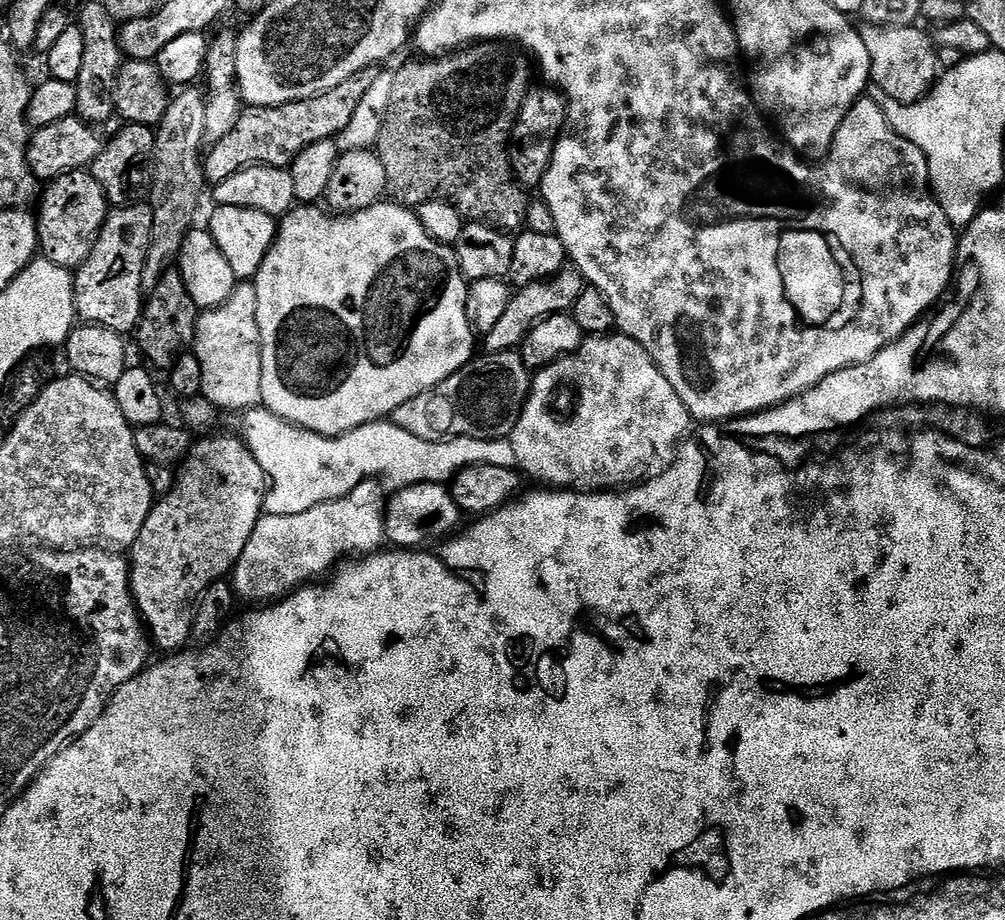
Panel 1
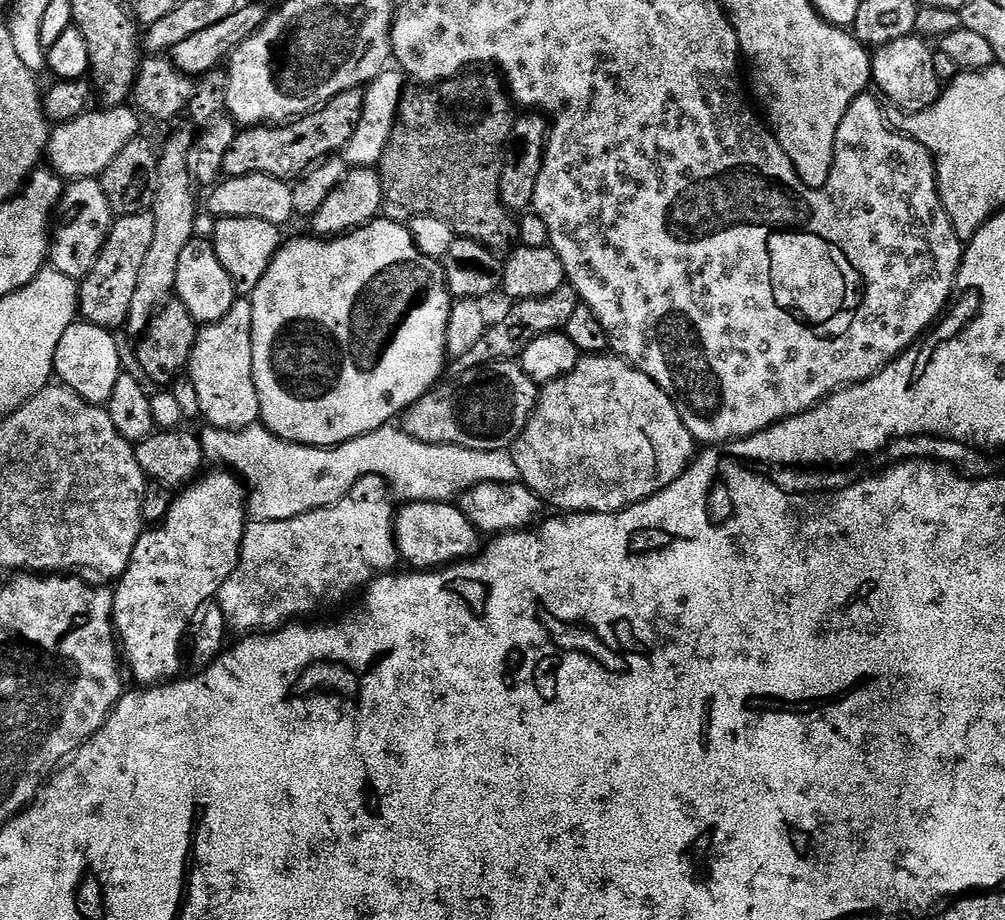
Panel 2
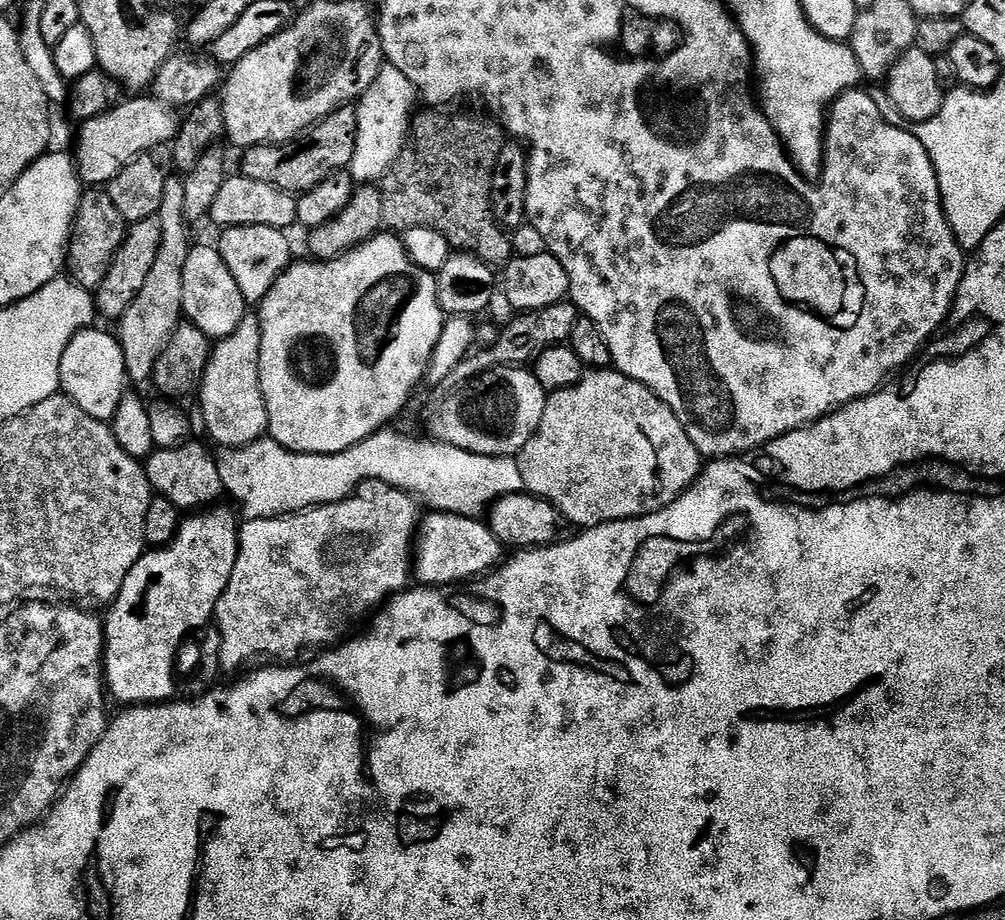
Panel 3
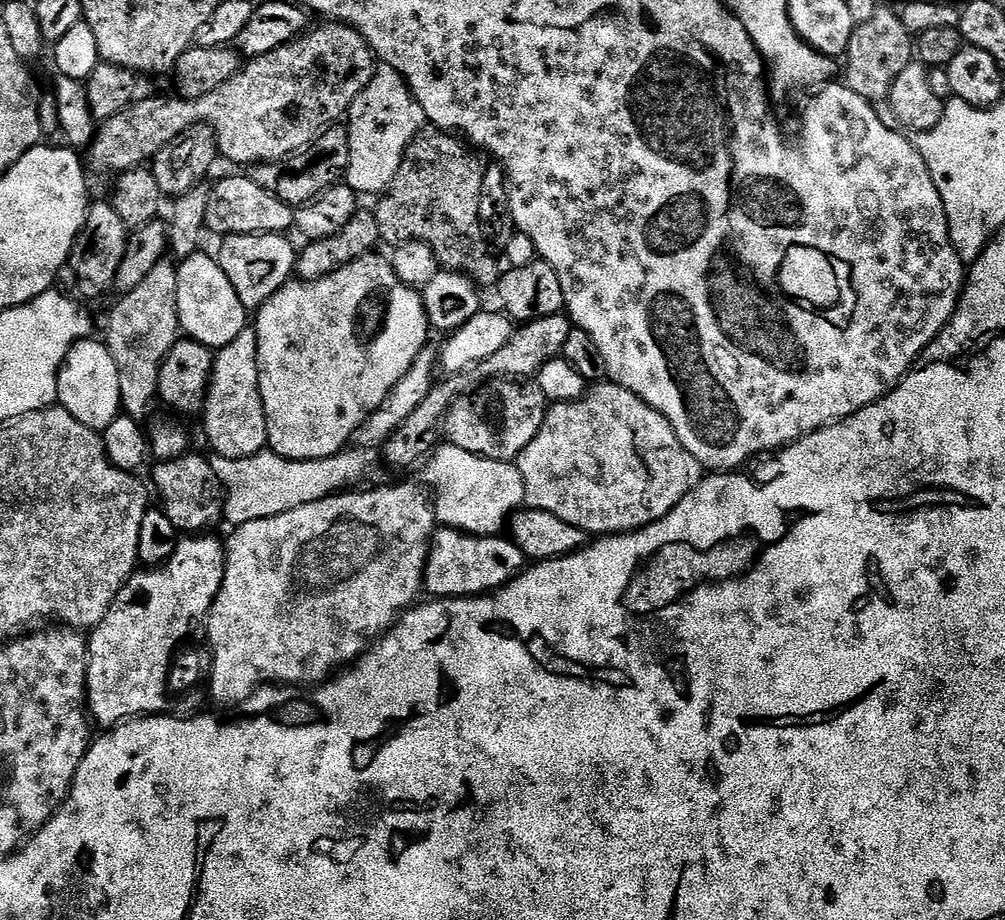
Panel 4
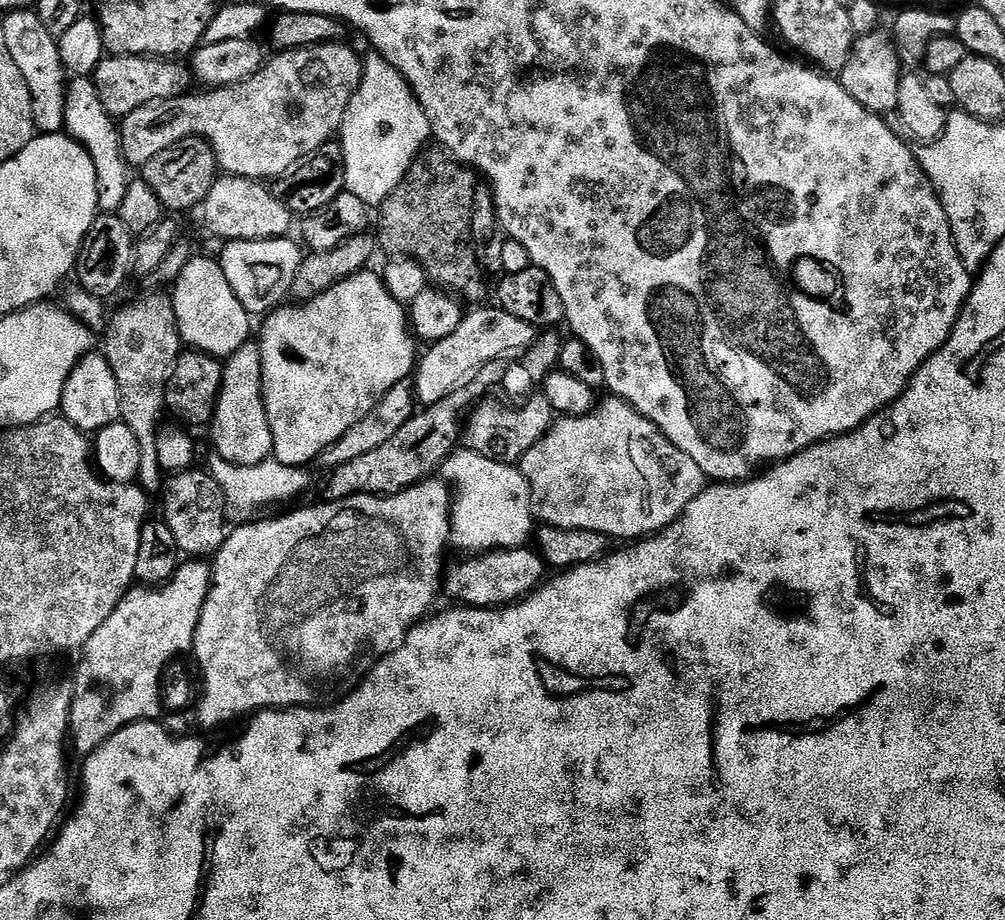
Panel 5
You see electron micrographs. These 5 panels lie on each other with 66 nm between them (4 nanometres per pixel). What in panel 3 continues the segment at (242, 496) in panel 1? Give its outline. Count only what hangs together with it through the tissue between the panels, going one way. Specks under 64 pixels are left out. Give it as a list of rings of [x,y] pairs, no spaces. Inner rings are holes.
[[[212,506],[207,510],[201,511],[199,514],[192,514],[189,518],[181,519],[180,527],[176,530],[176,535],[173,536],[171,544],[167,546],[157,547],[155,550],[145,551],[144,555],[138,558],[138,562],[134,562],[134,566],[130,570],[130,574],[126,574],[126,578],[122,582],[122,590],[117,594],[116,599],[112,601],[110,607],[107,609],[108,620],[103,621],[104,626],[104,682],[106,685],[106,692],[109,697],[112,696],[120,703],[120,706],[139,706],[142,704],[159,704],[161,702],[168,702],[177,695],[178,684],[172,681],[172,667],[176,664],[176,651],[180,648],[180,643],[184,640],[184,635],[187,634],[191,628],[199,626],[203,620],[211,621],[213,619],[216,604],[222,598],[222,594],[226,590],[226,586],[230,582],[230,574],[234,572],[234,562],[238,556],[238,549],[240,549],[240,533],[238,531],[238,520],[234,515],[233,509],[216,508],[220,506]]]

